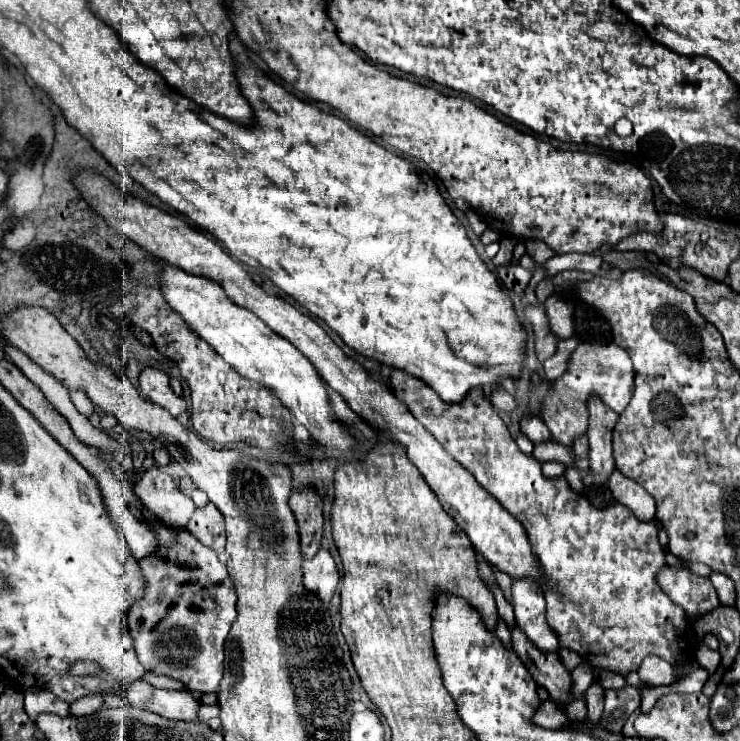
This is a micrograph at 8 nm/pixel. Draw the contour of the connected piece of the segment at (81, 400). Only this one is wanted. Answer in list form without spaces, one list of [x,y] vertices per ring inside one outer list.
[[[70,391],[70,397],[72,397],[72,403],[76,405],[76,409],[84,415],[84,417],[90,417],[94,413],[94,405],[88,397],[84,397],[82,391]]]

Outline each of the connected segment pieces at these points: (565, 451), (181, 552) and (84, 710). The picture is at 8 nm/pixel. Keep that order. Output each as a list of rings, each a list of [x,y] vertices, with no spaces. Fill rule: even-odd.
[[[546,441],[546,443],[538,443],[534,447],[534,453],[532,453],[540,463],[544,461],[560,461],[564,463],[566,467],[572,467],[574,465],[574,457],[570,453],[568,447],[560,445],[560,443],[554,443],[554,441]]]
[[[184,533],[154,563],[140,561],[140,567],[146,577],[146,595],[128,615],[138,661],[146,671],[174,677],[190,691],[218,691],[224,641],[236,619],[234,583],[224,561],[192,533]]]
[[[90,695],[90,697],[82,697],[76,703],[70,705],[70,715],[74,717],[82,717],[82,715],[92,715],[96,709],[100,709],[104,703],[104,697],[100,695]]]

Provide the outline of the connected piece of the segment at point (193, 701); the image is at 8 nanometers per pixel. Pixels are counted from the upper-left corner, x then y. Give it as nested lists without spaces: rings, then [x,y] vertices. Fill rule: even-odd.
[[[158,689],[154,697],[148,701],[150,711],[174,721],[198,721],[200,707],[202,707],[200,699],[190,691]]]

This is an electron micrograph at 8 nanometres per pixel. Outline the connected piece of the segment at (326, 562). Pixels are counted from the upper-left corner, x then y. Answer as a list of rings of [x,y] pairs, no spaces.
[[[320,549],[312,559],[304,561],[302,571],[304,571],[304,587],[316,591],[320,599],[330,601],[340,581],[340,571],[330,551]]]

